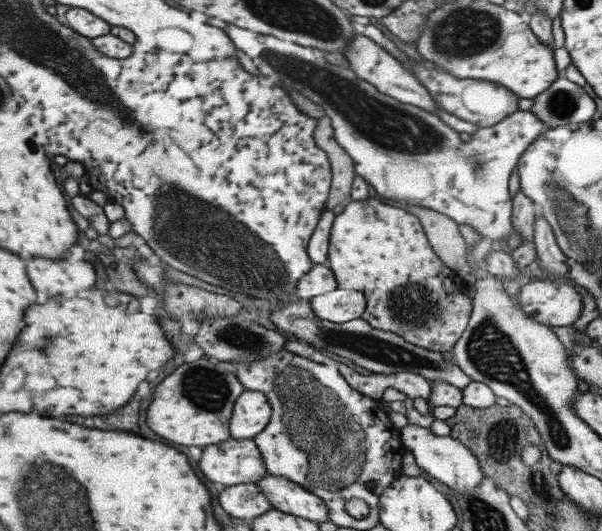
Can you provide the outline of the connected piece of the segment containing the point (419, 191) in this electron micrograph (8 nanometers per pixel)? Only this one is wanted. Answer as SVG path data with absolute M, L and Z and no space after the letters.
M208 18L206 24L222 28L227 37L234 42L233 45L251 58L254 66L258 66L258 69L264 74L271 75L272 85L276 85L278 88L288 87L297 90L308 100L321 106L325 116L330 119L334 140L351 158L355 175L372 186L378 195L385 199L402 201L438 212L442 216L451 218L458 225L466 223L467 226L480 234L482 239L490 241L493 246L501 241L506 242L509 234L512 234L512 202L508 193L510 174L512 174L519 156L524 152L529 142L550 129L529 110L513 112L492 126L478 127L470 135L470 140L464 143L464 141L460 141L458 133L444 125L436 115L386 96L365 80L356 78L347 67L328 63L320 50L300 46L270 35L240 30L232 24L224 24L216 18Z

